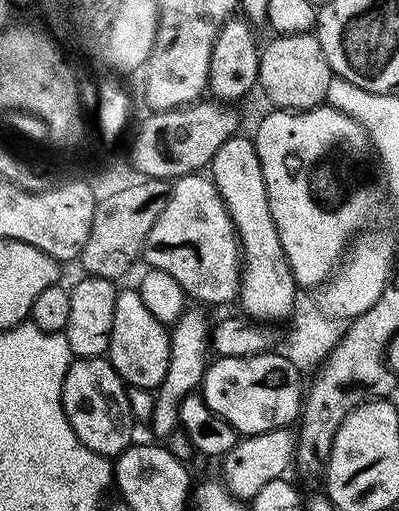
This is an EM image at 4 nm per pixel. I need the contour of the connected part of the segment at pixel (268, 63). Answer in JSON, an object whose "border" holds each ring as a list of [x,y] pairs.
{"border":[[[316,33],[273,36],[266,46],[264,43],[260,47],[259,53],[259,90],[274,102],[274,107],[296,112],[311,110],[325,102],[327,84],[335,75],[323,56]]]}

